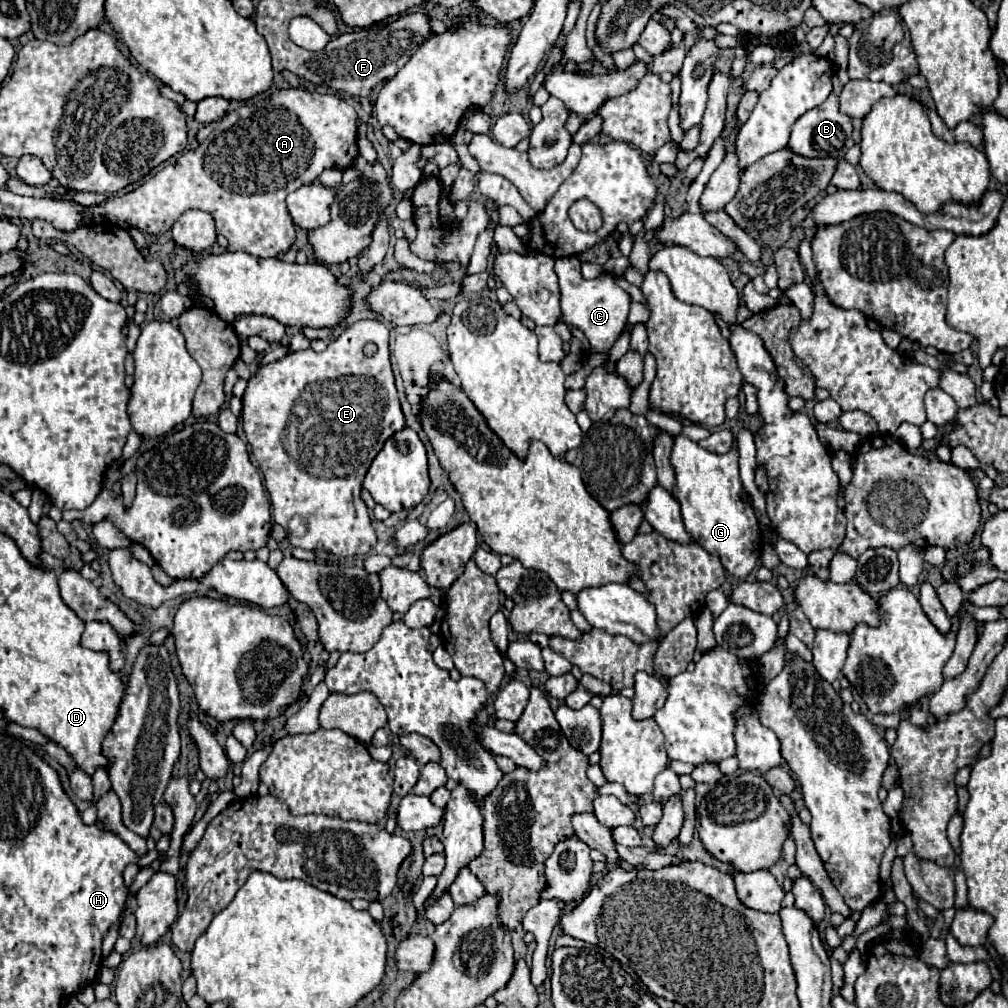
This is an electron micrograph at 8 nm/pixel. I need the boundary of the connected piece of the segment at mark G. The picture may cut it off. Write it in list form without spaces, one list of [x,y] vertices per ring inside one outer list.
[[[680,433],[674,437],[670,465],[676,477],[674,497],[682,507],[682,521],[688,535],[708,553],[718,555],[732,577],[746,579],[762,555],[762,539],[750,497],[738,475],[736,449],[732,447],[728,453],[716,455]]]

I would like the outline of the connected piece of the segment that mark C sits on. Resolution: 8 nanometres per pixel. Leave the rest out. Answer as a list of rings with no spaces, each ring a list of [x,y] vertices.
[[[578,257],[556,259],[554,269],[556,269],[560,291],[562,291],[562,299],[560,299],[562,321],[568,321],[574,327],[578,327],[596,351],[608,351],[614,345],[614,341],[620,337],[626,325],[626,317],[630,313],[630,303],[632,303],[630,295],[622,287],[616,285],[610,273],[604,273],[592,281],[582,279]]]

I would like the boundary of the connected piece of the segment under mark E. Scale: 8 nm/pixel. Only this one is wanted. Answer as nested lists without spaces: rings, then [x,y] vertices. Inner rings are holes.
[[[358,321],[346,327],[338,339],[330,341],[322,353],[316,353],[314,349],[294,351],[260,367],[248,381],[242,405],[244,433],[260,471],[264,473],[264,485],[270,493],[274,521],[286,529],[292,515],[308,519],[308,541],[290,541],[292,547],[326,551],[338,557],[370,553],[376,545],[376,533],[372,529],[370,515],[364,513],[364,517],[356,513],[354,493],[362,489],[370,463],[384,443],[406,427],[388,359],[388,327],[380,321]],[[368,341],[378,347],[372,357],[362,353]]]

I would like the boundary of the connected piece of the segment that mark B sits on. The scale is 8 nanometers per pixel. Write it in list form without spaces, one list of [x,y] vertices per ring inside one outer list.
[[[832,93],[828,97],[828,101],[824,101],[824,105],[818,105],[816,109],[810,109],[808,113],[804,113],[796,125],[792,125],[792,135],[788,141],[788,149],[792,149],[792,153],[802,155],[802,157],[836,157],[842,159],[844,153],[854,145],[852,139],[852,123],[850,117],[840,113],[838,107],[838,93]]]

